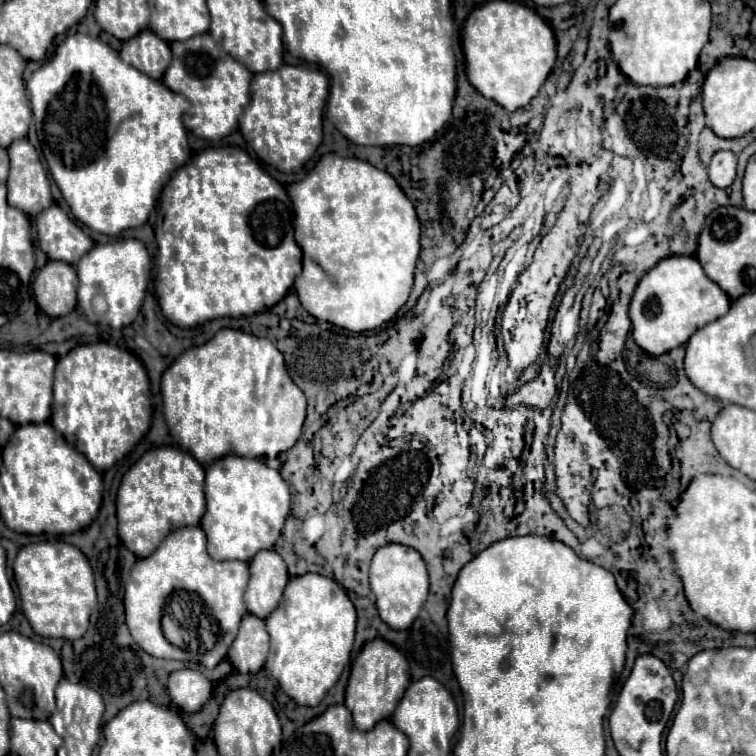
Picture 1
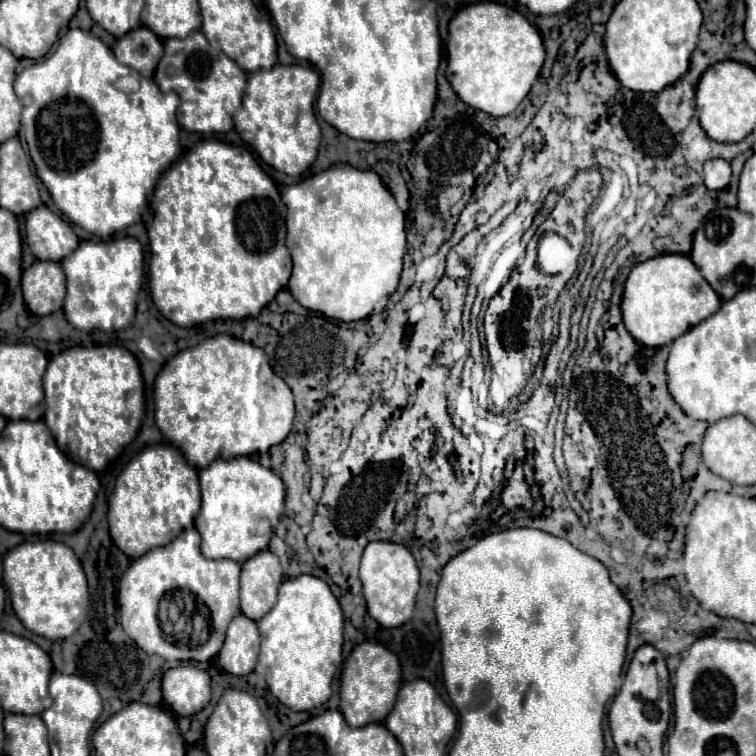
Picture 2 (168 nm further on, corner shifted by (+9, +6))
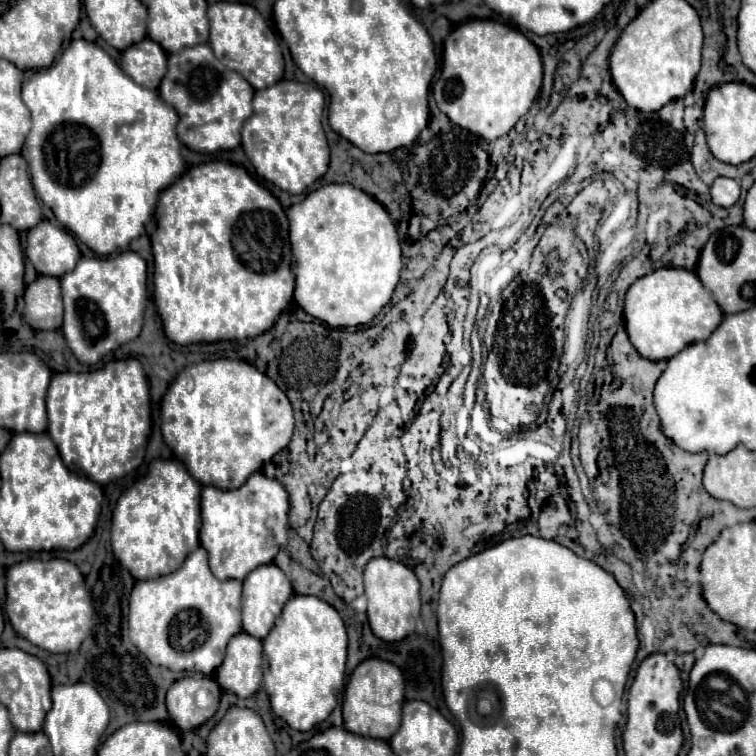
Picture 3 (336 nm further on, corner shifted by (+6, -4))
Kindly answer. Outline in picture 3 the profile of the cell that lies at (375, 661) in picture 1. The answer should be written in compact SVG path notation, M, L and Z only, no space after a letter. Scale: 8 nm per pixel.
M377 657L361 661L351 673L349 683L345 687L345 697L343 697L345 729L373 739L391 739L391 735L401 725L403 689L405 689L405 681L397 665Z

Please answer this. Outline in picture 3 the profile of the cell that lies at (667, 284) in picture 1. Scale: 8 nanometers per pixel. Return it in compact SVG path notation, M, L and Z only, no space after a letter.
M665 267L637 279L625 295L625 329L633 347L651 361L665 361L687 345L707 339L721 323L723 313L715 299L689 269Z

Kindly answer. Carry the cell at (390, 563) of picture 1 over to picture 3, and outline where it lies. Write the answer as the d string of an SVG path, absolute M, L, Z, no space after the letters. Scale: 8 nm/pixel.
M375 557L367 563L363 572L367 617L373 633L383 641L399 641L415 631L415 623L421 613L419 579L403 563L389 557Z

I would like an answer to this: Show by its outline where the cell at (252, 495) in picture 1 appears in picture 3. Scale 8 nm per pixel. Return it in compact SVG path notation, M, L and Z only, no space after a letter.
M261 471L253 473L241 487L237 489L219 489L215 485L203 487L201 493L201 531L199 541L209 555L211 573L217 579L245 579L255 567L267 565L279 553L279 549L287 543L287 513L289 513L289 497L285 487L277 479L265 477Z

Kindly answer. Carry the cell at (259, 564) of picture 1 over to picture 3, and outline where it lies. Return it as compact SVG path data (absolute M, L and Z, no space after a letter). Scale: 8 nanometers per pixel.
M275 563L251 571L243 581L243 631L263 639L291 595L291 583Z

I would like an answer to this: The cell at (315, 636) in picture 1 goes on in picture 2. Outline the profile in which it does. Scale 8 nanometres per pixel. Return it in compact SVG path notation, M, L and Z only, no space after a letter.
M300 575L296 579L286 579L278 589L276 605L258 621L260 643L260 665L264 667L266 683L272 695L292 711L310 711L324 705L332 695L332 677L342 665L342 646L344 643L344 617L338 599L332 595L330 587L310 575Z

